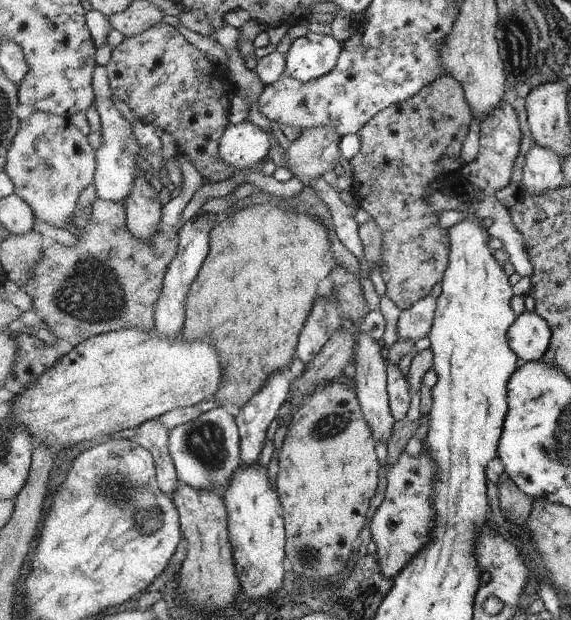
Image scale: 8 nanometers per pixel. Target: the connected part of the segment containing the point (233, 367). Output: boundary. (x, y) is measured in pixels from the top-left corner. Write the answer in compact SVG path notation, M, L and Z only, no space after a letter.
M299 195L277 197L277 201L265 203L253 199L252 205L213 225L208 236L207 257L187 291L184 337L199 339L207 335L215 341L215 347L223 357L225 375L223 389L219 389L213 401L217 400L222 407L232 411L241 409L258 393L273 371L292 364L298 338L317 300L319 282L329 278L337 266L329 227L315 215L291 207L295 199L299 199Z

